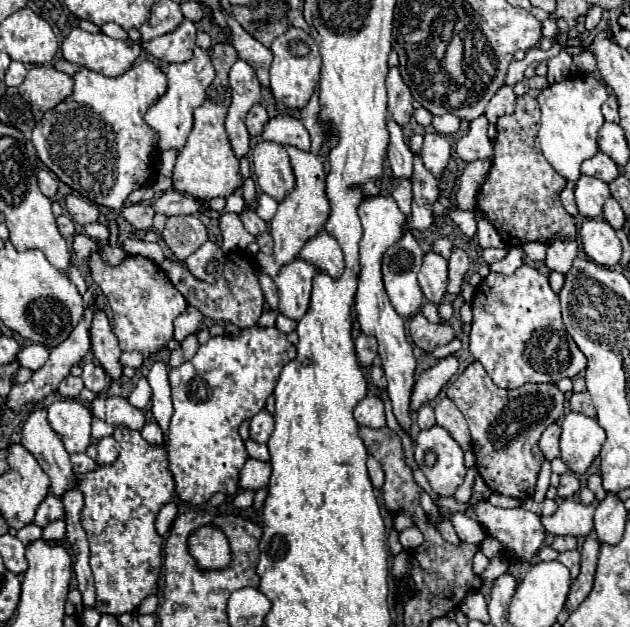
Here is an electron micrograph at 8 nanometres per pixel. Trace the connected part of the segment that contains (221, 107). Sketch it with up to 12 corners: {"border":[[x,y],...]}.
{"border":[[232,44],[212,48],[216,78],[194,110],[174,188],[196,200],[242,186],[224,120]]}

